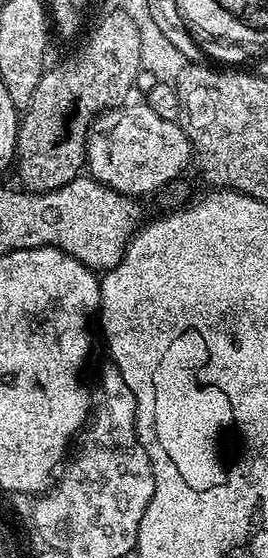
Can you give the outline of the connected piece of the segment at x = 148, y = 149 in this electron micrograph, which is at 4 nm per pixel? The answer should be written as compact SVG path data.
M127 103L108 109L91 124L87 139L86 164L92 178L106 187L140 197L171 182L192 162L193 148L179 123L165 121L145 103Z

